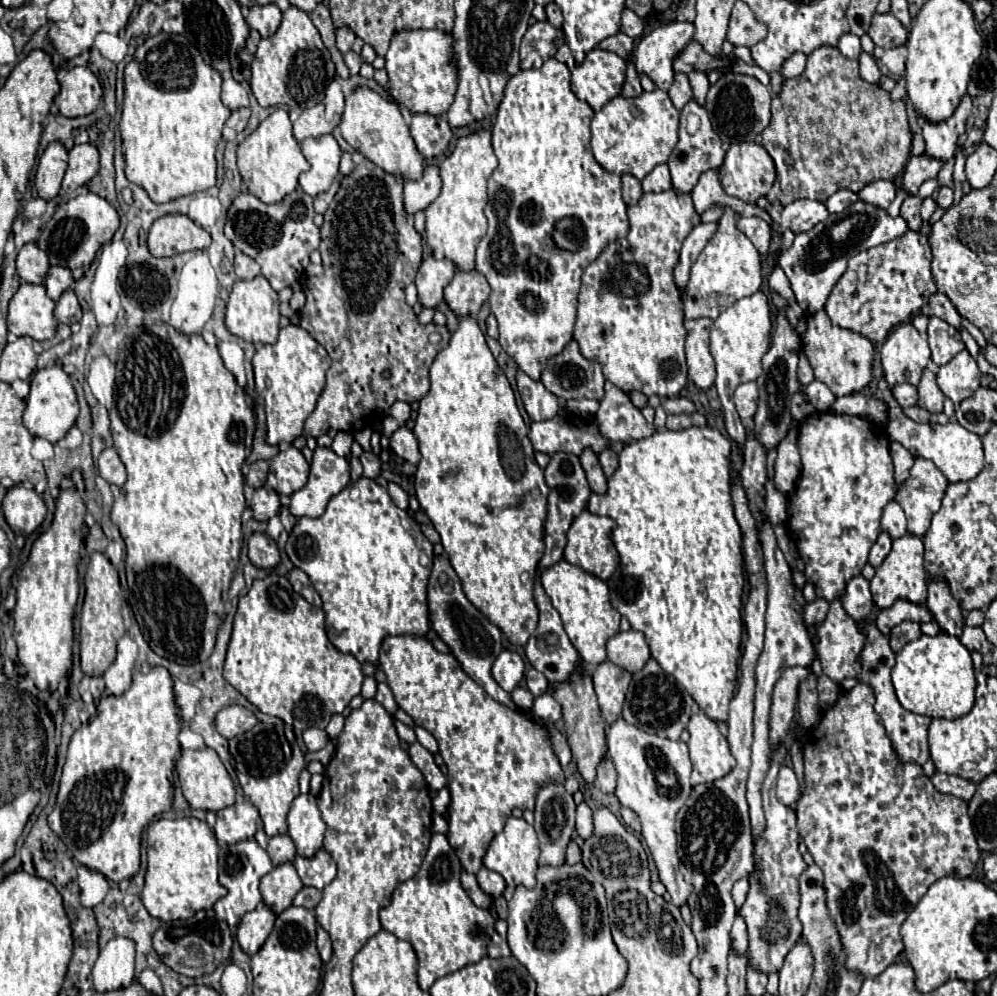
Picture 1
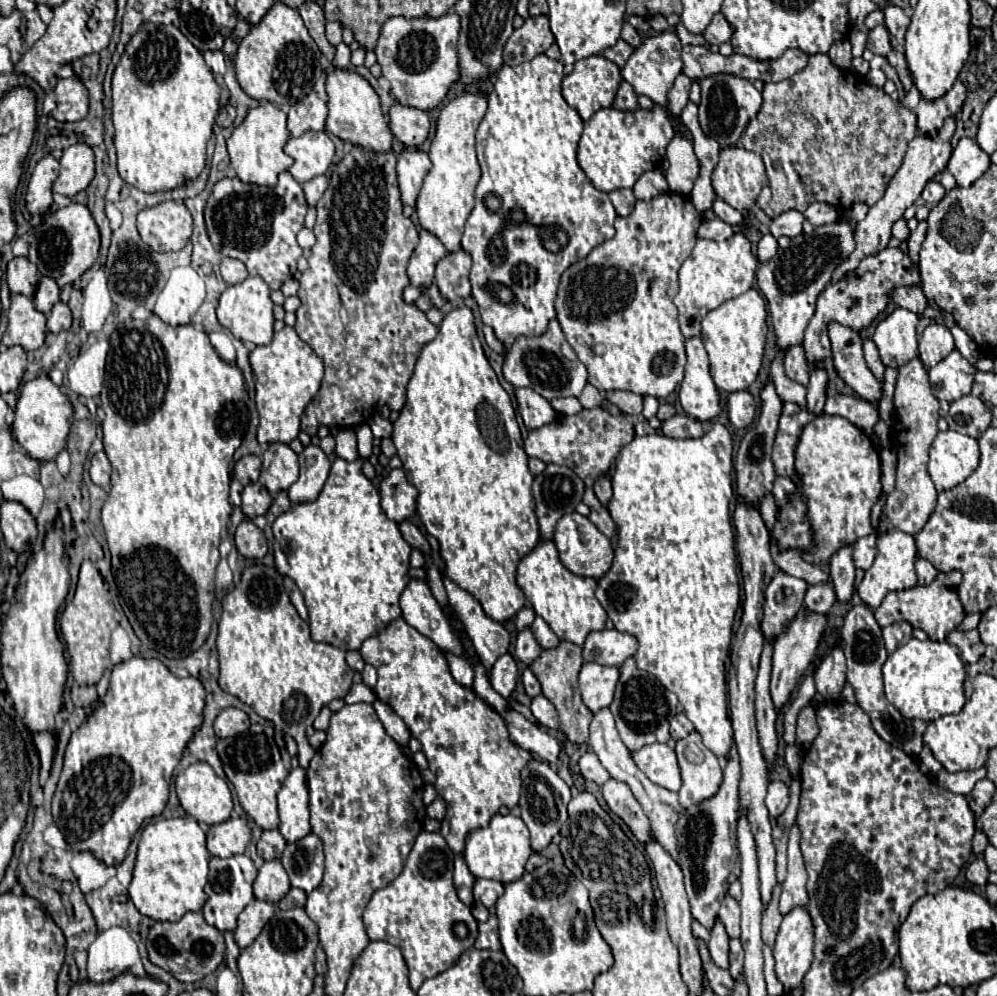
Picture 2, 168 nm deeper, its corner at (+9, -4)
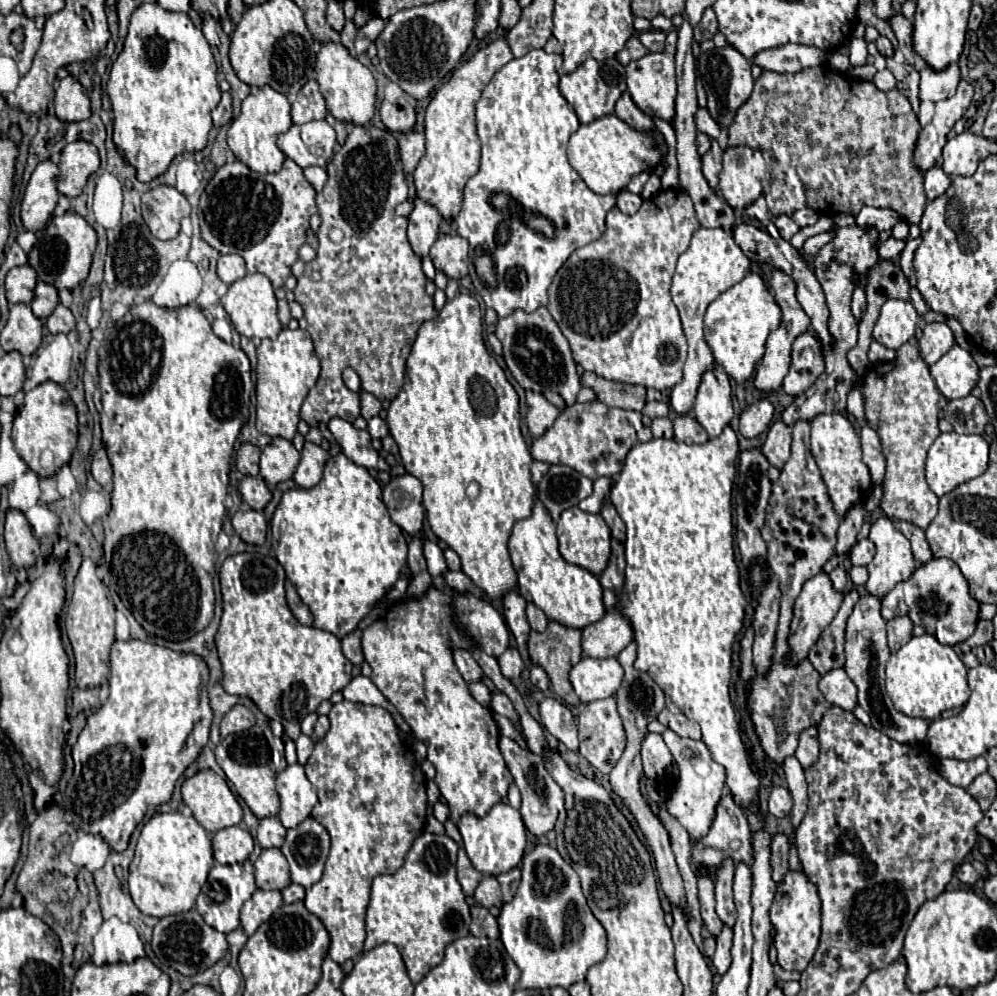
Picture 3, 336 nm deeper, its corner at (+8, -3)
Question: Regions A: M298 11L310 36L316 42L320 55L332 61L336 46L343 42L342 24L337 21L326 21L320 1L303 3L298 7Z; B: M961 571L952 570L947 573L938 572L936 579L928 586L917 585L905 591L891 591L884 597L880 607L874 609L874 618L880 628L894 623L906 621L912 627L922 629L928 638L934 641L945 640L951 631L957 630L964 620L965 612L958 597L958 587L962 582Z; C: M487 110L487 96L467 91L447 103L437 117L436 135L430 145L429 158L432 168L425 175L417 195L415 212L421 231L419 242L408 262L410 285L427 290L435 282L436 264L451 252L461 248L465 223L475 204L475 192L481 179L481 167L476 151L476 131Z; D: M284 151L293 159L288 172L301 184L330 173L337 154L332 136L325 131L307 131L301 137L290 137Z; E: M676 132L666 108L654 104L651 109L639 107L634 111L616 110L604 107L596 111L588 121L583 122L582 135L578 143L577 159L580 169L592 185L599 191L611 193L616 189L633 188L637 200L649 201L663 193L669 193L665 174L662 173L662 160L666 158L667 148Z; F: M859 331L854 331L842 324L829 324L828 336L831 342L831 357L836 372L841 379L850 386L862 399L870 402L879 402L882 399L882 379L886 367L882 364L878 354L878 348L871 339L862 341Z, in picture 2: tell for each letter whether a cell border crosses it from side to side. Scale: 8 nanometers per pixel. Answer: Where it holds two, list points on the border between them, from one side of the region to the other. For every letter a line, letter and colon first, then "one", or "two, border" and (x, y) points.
A: two, border (327, 22), (324, 25), (324, 35), (335, 48)
B: one
C: two, border (422, 230), (427, 230), (433, 234), (449, 252)
D: one
E: two, border (660, 168), (647, 170), (632, 185), (633, 187)
F: two, border (863, 341), (862, 354), (864, 362), (881, 380)

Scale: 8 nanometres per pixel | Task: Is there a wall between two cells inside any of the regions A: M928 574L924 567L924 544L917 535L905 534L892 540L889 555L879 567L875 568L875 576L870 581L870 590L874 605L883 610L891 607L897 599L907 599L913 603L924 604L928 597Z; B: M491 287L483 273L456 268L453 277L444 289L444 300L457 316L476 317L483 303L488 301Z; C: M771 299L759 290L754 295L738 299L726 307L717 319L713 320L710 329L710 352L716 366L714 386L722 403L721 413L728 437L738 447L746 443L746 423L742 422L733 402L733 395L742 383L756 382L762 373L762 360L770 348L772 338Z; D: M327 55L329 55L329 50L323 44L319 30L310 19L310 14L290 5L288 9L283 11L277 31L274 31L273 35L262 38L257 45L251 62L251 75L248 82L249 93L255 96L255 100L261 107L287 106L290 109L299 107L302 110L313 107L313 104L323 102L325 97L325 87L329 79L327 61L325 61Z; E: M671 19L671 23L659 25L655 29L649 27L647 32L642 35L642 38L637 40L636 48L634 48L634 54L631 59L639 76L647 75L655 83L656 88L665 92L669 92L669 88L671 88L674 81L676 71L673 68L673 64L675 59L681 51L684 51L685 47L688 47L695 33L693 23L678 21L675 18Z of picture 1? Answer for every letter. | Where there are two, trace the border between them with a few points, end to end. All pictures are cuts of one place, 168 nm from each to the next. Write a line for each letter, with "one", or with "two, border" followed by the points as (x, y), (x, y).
A: one
B: one
C: one
D: one
E: one

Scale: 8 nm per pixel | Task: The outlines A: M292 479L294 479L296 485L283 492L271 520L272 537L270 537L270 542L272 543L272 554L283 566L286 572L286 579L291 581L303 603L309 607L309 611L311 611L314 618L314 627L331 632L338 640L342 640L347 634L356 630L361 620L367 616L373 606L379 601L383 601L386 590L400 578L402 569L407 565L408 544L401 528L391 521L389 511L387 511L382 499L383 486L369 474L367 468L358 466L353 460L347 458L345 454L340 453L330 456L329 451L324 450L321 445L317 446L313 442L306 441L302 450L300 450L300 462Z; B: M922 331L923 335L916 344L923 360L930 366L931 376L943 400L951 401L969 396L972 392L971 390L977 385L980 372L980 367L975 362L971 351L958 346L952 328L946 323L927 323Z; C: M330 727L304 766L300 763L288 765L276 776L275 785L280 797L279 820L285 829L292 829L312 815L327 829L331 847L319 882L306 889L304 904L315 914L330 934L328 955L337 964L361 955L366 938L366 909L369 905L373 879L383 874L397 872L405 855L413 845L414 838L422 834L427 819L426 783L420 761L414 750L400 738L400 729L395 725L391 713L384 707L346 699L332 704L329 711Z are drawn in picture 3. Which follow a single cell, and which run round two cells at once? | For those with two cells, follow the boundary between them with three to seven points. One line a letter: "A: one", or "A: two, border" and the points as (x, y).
A: two, border (330, 456), (324, 463), (320, 480), (316, 484), (312, 486), (296, 485)
B: two, border (955, 342), (942, 355), (930, 367)
C: two, border (304, 766), (304, 774), (317, 796), (316, 804), (311, 810), (312, 814)

